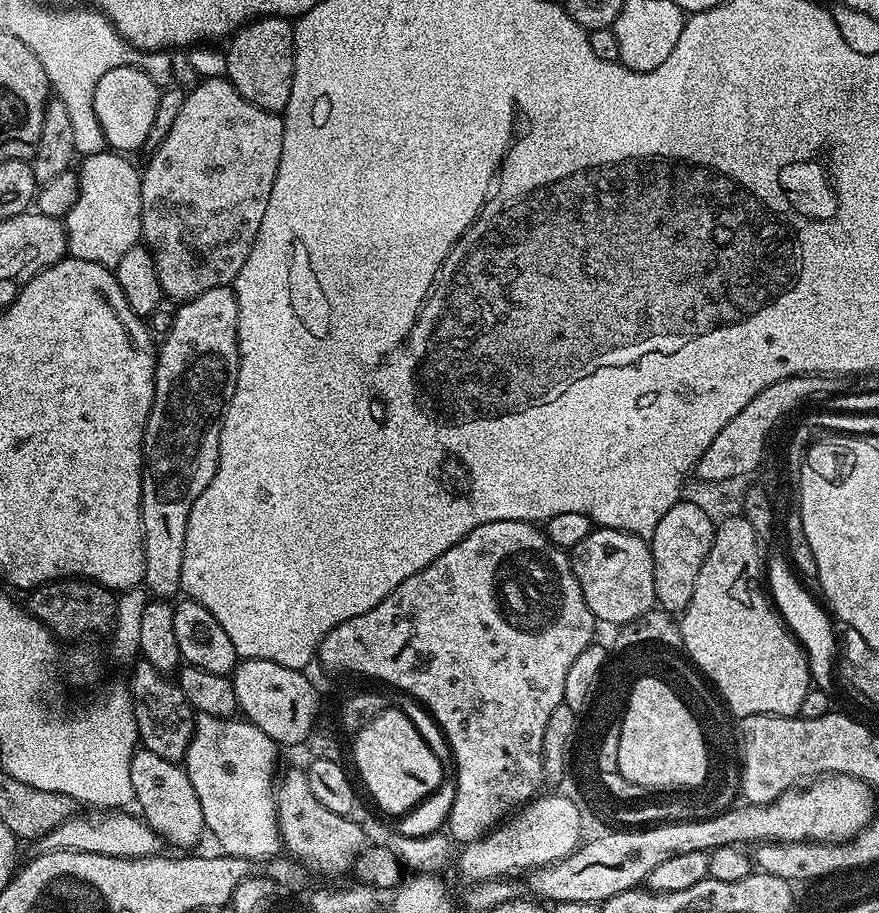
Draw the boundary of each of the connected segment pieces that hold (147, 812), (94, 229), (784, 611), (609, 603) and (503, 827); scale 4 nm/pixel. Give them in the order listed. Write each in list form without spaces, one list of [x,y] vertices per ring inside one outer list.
[[[137,750],[130,762],[130,786],[134,786],[134,804],[140,807],[139,815],[161,841],[168,843],[169,840],[176,850],[195,849],[192,847],[206,832],[202,802],[198,802],[198,794],[194,794],[187,771],[179,763]]]
[[[105,150],[93,156],[85,156],[79,161],[80,193],[74,206],[62,220],[68,233],[67,255],[71,259],[115,266],[118,258],[126,254],[126,250],[141,243],[142,172],[127,158],[127,155],[119,151]]]
[[[769,559],[767,561],[767,591],[772,597],[773,604],[776,605],[776,611],[783,616],[788,631],[800,641],[800,647],[804,649],[804,655],[808,657],[808,670],[812,673],[815,687],[831,689],[832,659],[838,656],[838,636],[837,633],[836,636],[832,633],[833,621],[830,619],[829,613],[823,607],[820,609],[816,605],[815,598],[800,585],[801,577],[793,571],[789,561],[784,560]]]
[[[597,527],[576,548],[571,549],[572,573],[578,578],[578,586],[590,606],[597,621],[615,626],[623,626],[639,619],[656,604],[654,594],[654,566],[649,541],[643,536],[635,536],[631,530],[622,531],[613,528]]]
[[[556,794],[537,795],[515,814],[509,815],[499,826],[474,844],[459,849],[460,872],[468,882],[512,878],[515,872],[555,864],[576,851],[582,843],[582,822],[577,820],[572,806]]]

